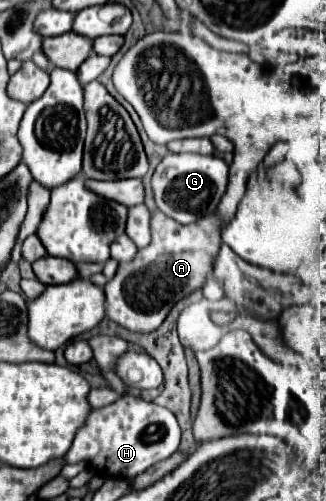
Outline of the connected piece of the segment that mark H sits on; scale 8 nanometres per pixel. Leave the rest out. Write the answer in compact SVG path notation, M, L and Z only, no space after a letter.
M126 395L112 405L90 411L86 425L76 433L72 447L66 453L66 463L88 461L102 477L134 479L154 463L168 459L180 445L180 425L172 411L140 397Z

